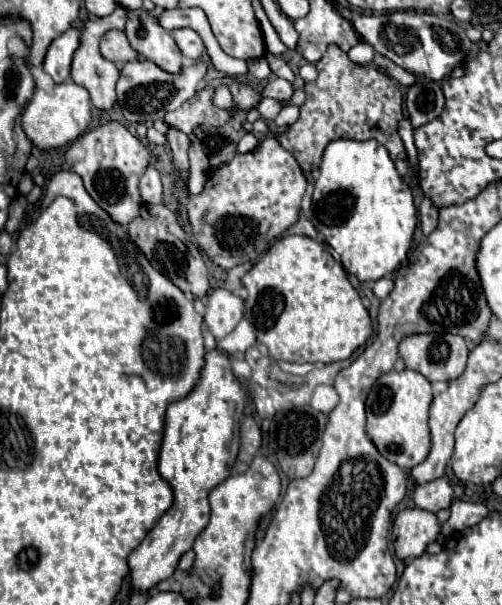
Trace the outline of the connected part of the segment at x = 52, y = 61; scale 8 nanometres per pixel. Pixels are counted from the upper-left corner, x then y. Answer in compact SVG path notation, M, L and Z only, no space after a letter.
M70 27L66 33L62 33L58 39L52 41L44 59L44 71L56 83L64 83L70 79L70 65L76 49L80 47L80 39L82 39L82 29Z

